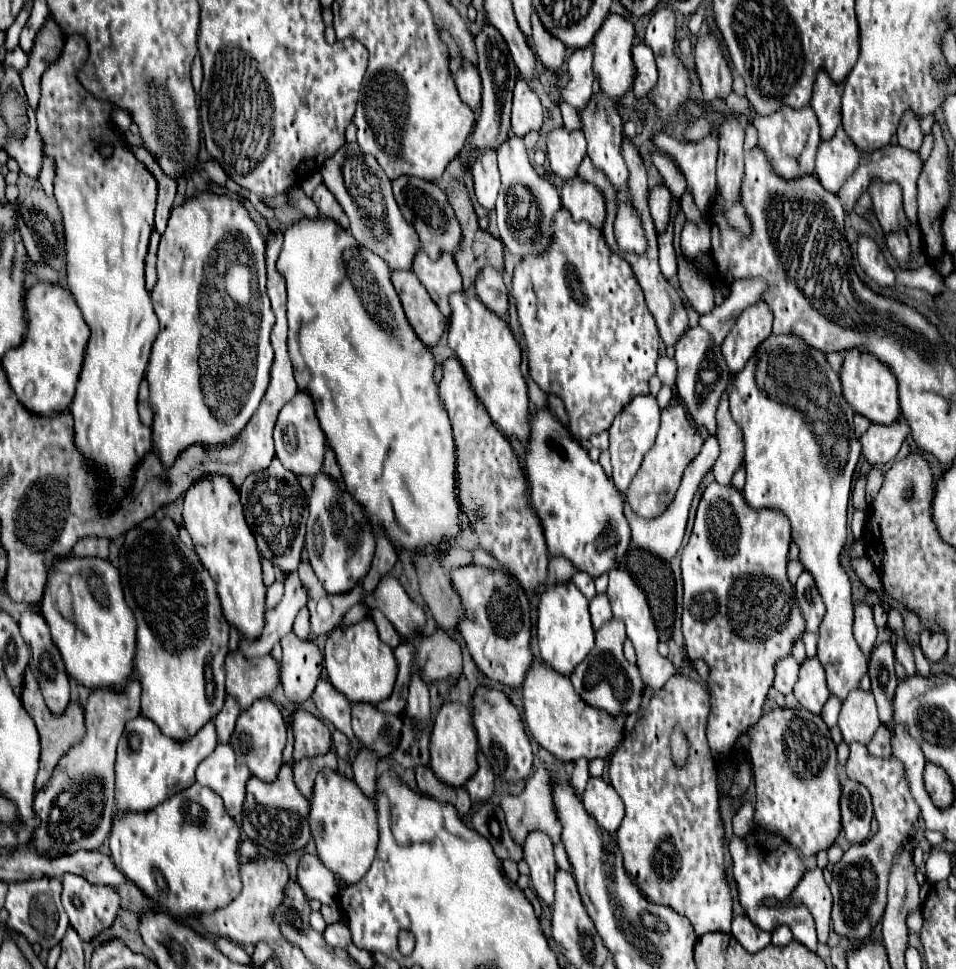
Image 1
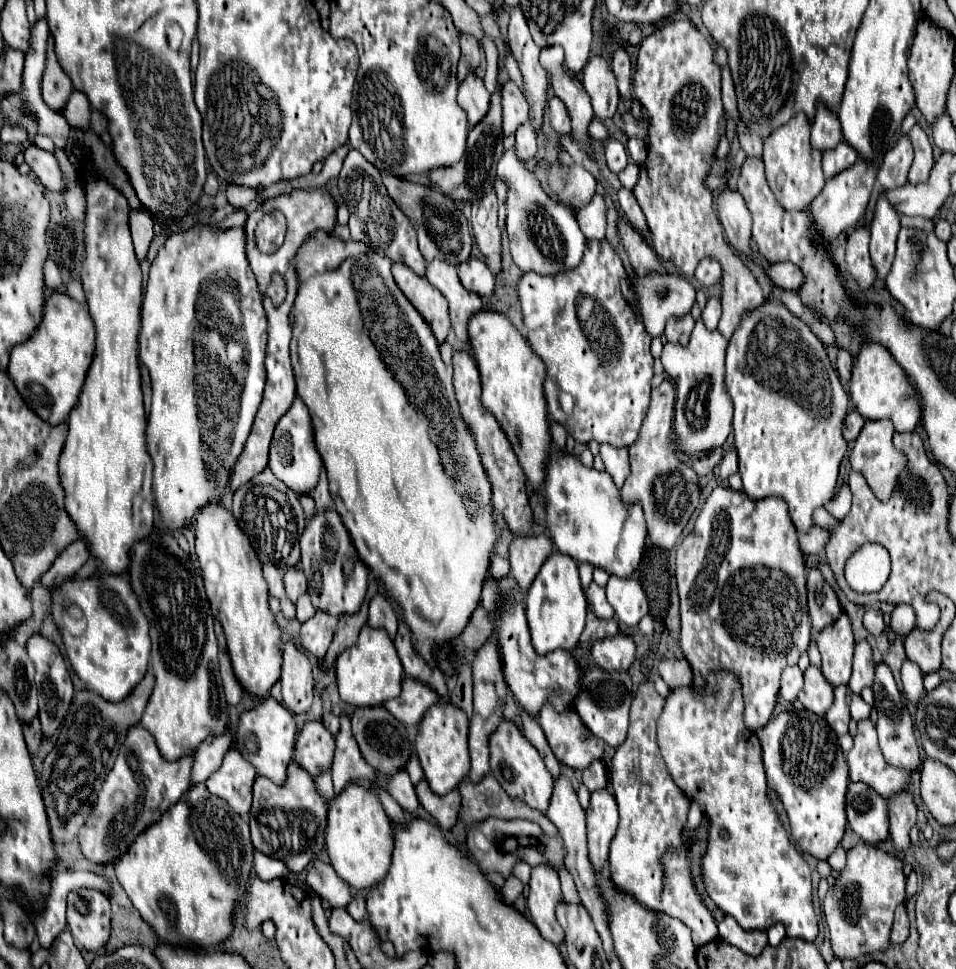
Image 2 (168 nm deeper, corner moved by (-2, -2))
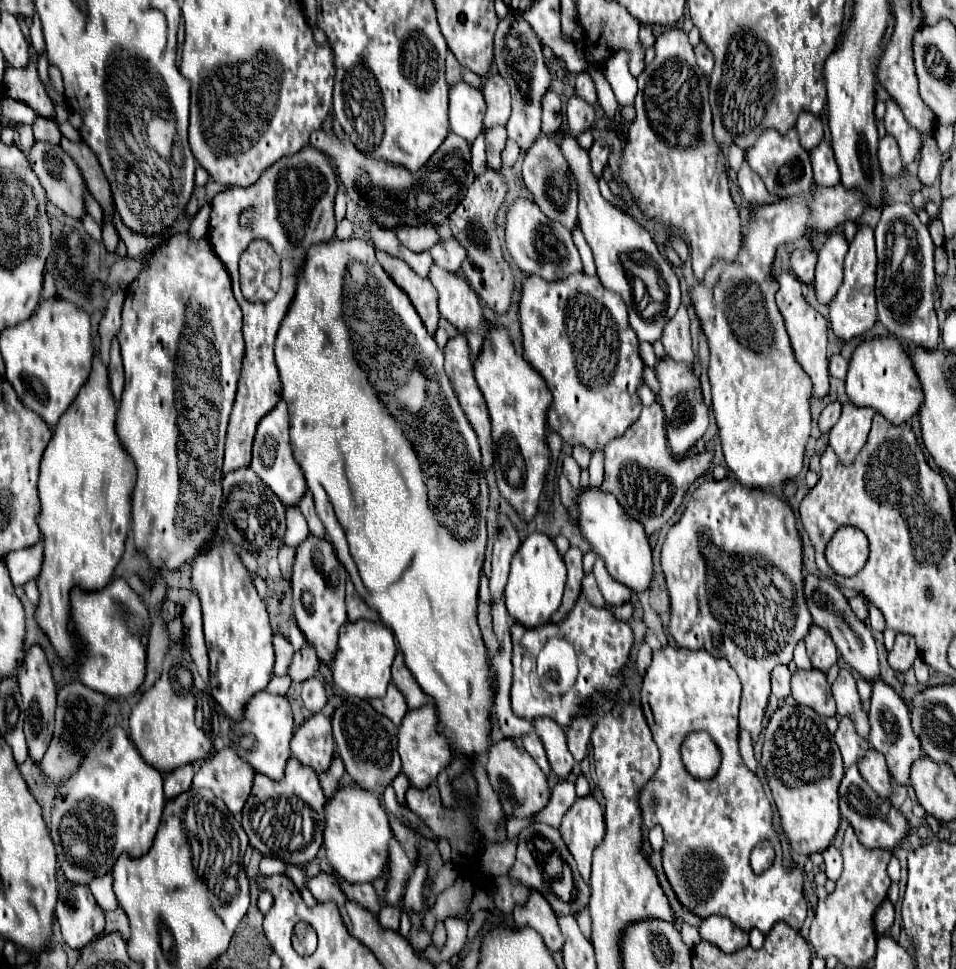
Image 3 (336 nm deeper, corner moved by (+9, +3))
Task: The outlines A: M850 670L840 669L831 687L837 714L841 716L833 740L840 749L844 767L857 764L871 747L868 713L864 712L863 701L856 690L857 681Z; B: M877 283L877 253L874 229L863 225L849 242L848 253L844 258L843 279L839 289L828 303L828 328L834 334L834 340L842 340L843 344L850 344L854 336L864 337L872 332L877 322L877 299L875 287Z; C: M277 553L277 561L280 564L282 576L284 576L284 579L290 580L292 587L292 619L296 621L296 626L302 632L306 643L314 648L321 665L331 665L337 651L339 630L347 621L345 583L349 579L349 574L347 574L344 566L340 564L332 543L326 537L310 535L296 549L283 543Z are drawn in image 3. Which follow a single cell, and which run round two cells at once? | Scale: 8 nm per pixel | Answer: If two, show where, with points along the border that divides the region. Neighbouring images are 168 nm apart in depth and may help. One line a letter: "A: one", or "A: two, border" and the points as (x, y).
A: two, border (841, 717), (845, 716), (855, 729), (868, 740)
B: one
C: two, border (295, 549), (292, 564), (290, 579)

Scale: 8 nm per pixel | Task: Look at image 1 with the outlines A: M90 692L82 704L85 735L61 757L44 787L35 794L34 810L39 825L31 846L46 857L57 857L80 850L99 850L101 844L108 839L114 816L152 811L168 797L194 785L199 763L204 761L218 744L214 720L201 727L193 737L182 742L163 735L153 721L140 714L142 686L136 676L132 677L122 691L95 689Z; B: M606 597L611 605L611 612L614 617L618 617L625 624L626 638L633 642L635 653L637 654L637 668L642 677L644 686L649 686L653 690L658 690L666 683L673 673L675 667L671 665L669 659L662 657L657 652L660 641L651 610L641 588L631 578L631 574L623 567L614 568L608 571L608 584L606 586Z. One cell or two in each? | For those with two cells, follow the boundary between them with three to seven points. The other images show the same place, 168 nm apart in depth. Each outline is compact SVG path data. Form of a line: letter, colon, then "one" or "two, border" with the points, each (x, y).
A: two, border (140, 714), (131, 718), (124, 725), (116, 744), (113, 790), (114, 815)
B: one

